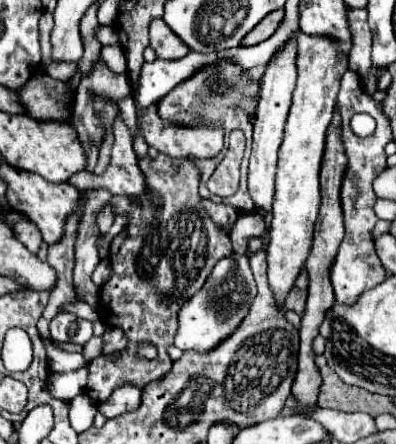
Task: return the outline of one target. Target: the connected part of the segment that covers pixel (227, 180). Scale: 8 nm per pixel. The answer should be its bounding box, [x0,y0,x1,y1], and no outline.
[207,130,245,198]

